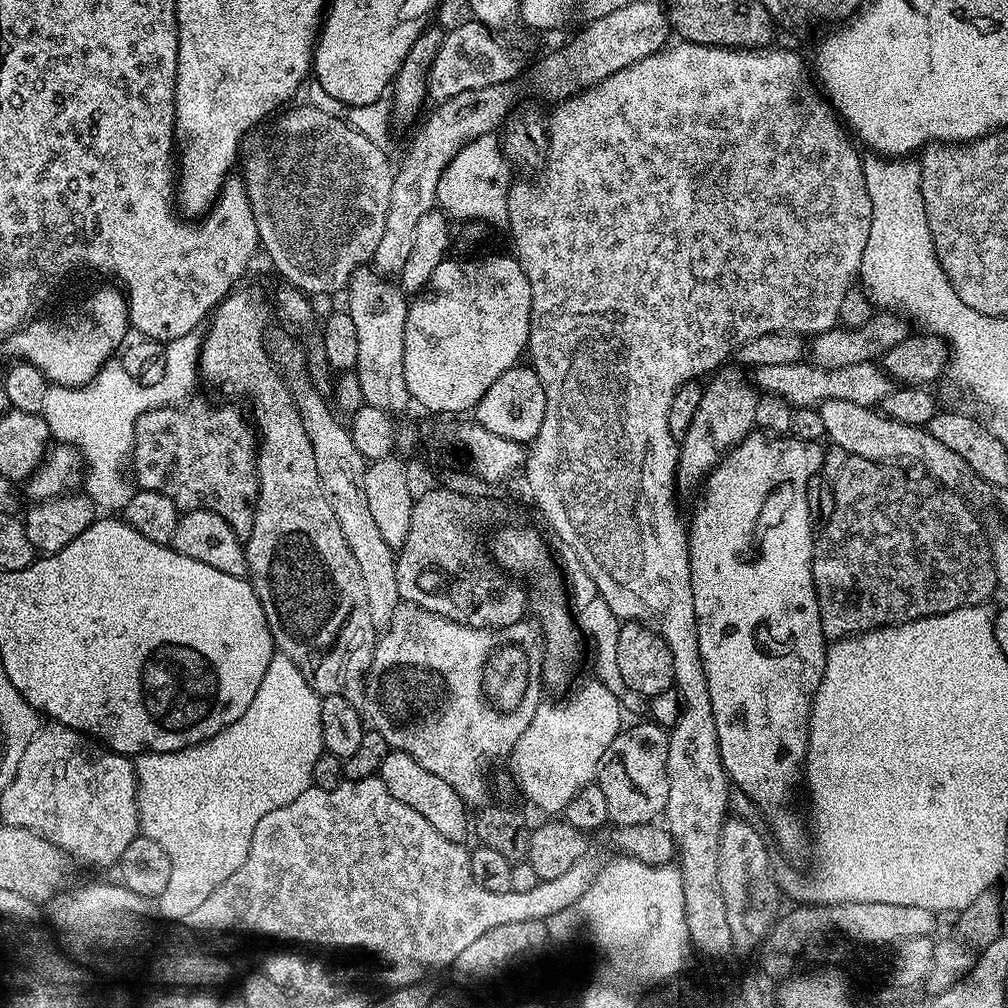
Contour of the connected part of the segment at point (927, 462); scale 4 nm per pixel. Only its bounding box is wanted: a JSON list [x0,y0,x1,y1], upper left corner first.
[819,399,977,496]

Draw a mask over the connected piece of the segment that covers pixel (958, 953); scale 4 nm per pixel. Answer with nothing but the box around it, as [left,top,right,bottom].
[926,890,1004,994]

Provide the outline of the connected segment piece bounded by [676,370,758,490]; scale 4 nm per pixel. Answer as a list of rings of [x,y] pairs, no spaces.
[[[717,371],[707,381],[709,384],[703,385],[702,402],[698,402],[694,422],[690,422],[690,430],[686,430],[686,434],[679,441],[680,457],[676,467],[677,489],[696,487],[699,489],[705,483],[708,473],[720,461],[720,457],[731,452],[756,428],[754,410],[758,399],[757,389],[749,381],[749,385],[744,381],[742,373],[724,371]]]

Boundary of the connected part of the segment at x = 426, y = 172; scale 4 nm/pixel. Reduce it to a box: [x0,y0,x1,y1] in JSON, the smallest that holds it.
[370,83,516,277]

